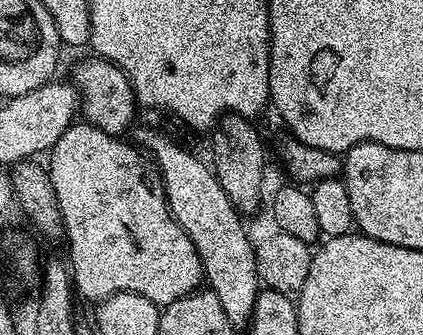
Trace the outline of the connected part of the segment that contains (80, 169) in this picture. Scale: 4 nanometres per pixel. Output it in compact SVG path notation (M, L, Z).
M73 123L71 127L64 132L62 139L54 143L54 147L47 154L46 170L48 177L53 183L54 195L57 196L58 207L64 223L63 236L68 239L67 260L70 262L72 271L72 284L75 292L80 293L91 303L99 303L105 297L115 293L137 293L146 299L150 299L155 305L165 306L174 303L178 299L187 297L189 293L197 292L204 281L204 268L200 262L198 251L194 251L194 243L190 243L190 235L186 235L184 228L172 218L172 212L168 210L168 200L164 197L164 184L160 178L160 171L155 164L135 144L127 145L124 139L119 136L102 131L97 125L87 123Z

